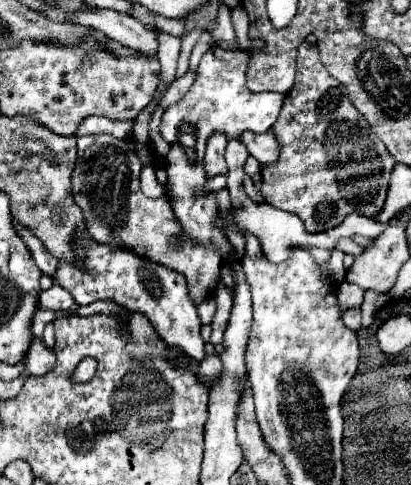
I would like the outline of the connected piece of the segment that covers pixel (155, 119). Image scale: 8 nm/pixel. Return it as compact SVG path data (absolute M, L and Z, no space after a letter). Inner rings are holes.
M158 107L150 121L150 143L158 155L166 155L170 151L170 145L168 145L168 141L164 141L160 137L160 117L162 117L162 109Z

